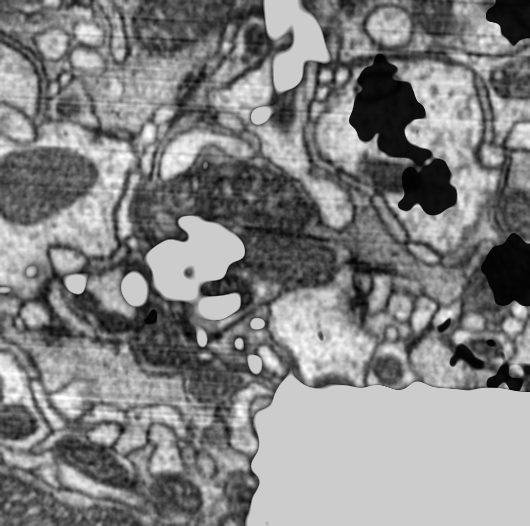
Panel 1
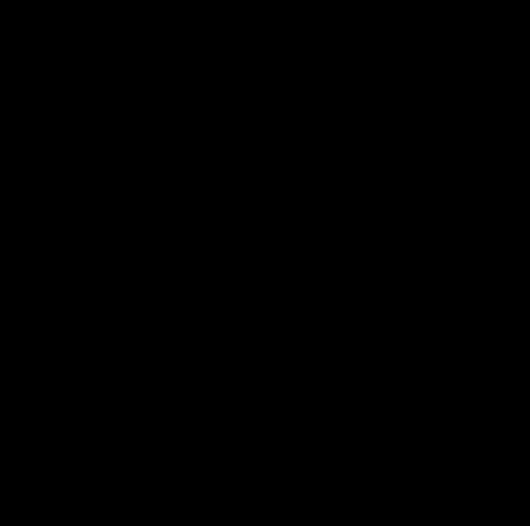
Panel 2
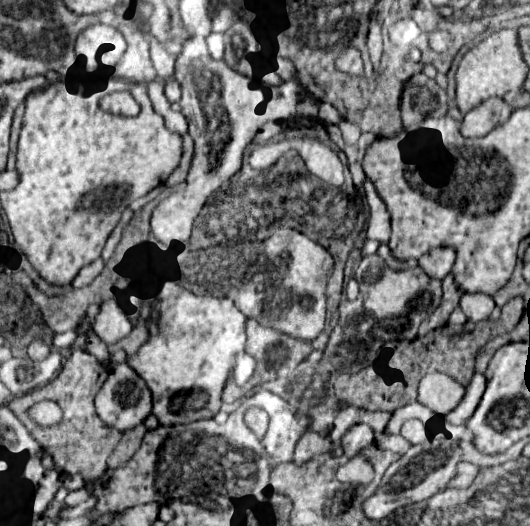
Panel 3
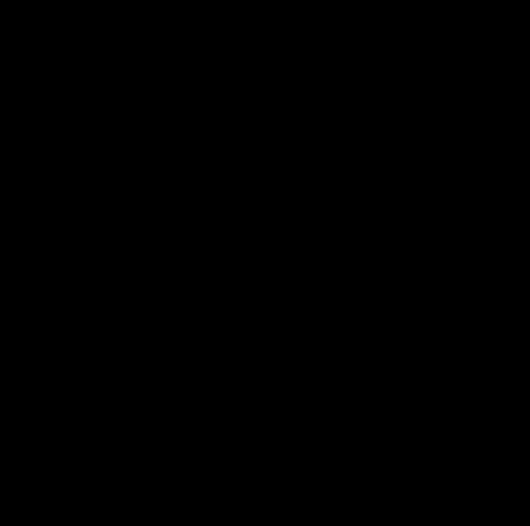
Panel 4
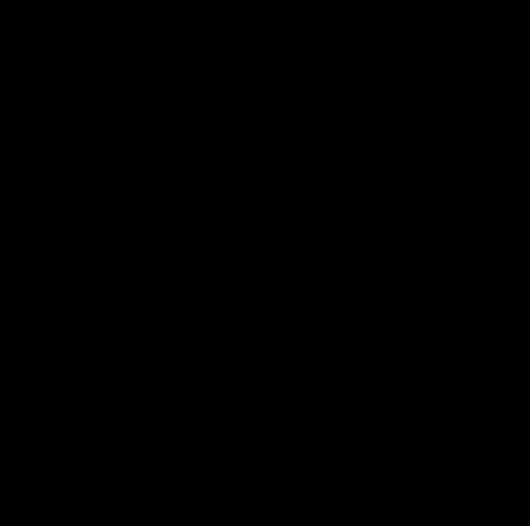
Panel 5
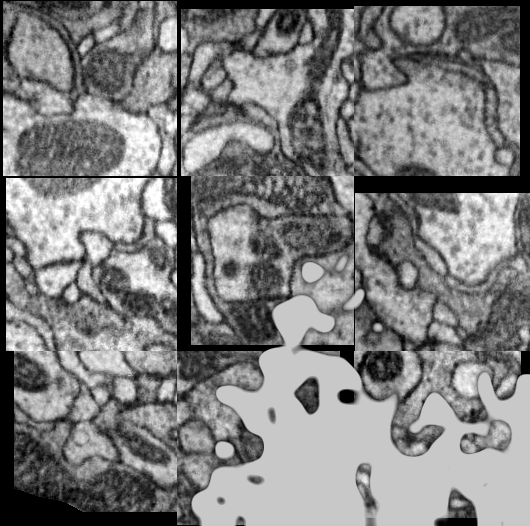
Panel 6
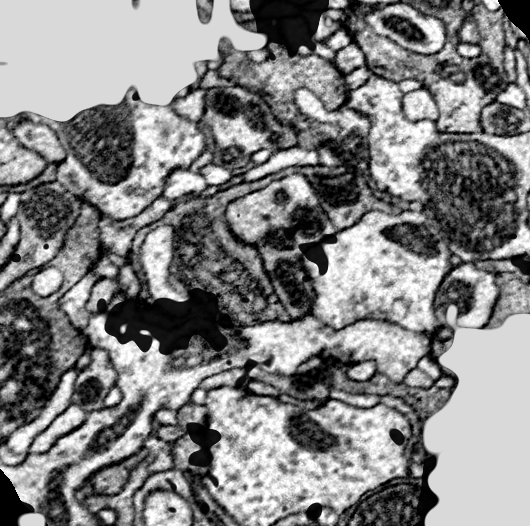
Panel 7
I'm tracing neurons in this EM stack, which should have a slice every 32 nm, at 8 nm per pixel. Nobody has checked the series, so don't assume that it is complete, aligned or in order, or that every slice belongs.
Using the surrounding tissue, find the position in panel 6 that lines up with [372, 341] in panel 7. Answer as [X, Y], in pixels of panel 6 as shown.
[390, 296]

